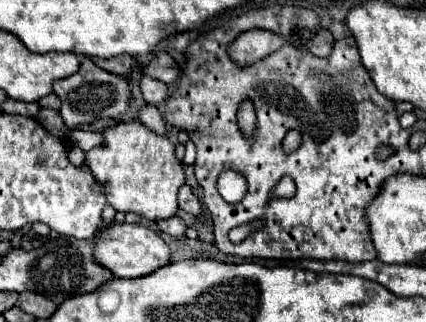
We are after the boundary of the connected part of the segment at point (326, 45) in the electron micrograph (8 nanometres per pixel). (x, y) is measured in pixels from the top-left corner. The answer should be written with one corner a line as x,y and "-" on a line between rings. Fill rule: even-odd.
320,28
314,38
310,40
310,52
314,56
320,56
320,58
328,58
328,54
332,54
332,46
334,46
334,38
332,34
326,30
326,28

